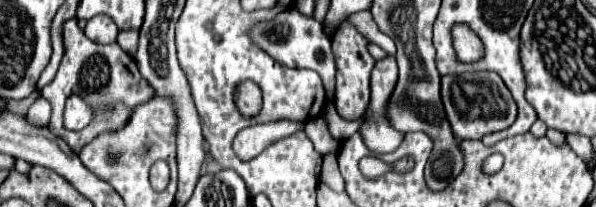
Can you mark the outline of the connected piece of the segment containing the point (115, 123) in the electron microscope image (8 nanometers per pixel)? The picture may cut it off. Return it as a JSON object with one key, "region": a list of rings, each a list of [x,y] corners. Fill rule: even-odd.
{"region":[[[68,20],[64,24],[64,58],[60,62],[56,78],[42,88],[42,96],[52,104],[52,120],[50,120],[50,132],[62,140],[68,142],[68,146],[74,152],[80,152],[82,146],[92,142],[100,132],[104,130],[118,130],[126,124],[130,110],[138,104],[144,104],[154,96],[154,90],[150,84],[140,76],[138,66],[132,56],[128,56],[118,44],[96,44],[86,38],[86,34],[78,28],[76,20]],[[70,94],[80,94],[84,96],[86,102],[94,104],[100,108],[98,116],[86,126],[82,132],[70,132],[62,126],[62,112],[64,112],[64,102]]]}

